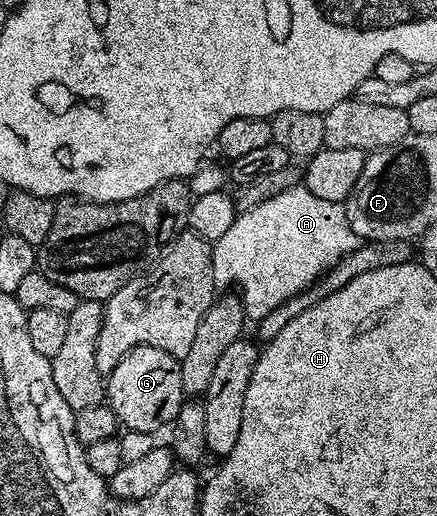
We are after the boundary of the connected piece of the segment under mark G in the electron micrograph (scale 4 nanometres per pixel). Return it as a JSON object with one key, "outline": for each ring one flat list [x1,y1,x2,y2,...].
{"outline":[[137,345,107,375,105,395,107,404,113,409,113,413,118,422,126,430,134,429,144,433,160,434,161,428,172,426,175,415,179,411,182,401,186,400,187,394,184,391,182,376,180,375,181,362,176,357,167,355,167,351,159,351,159,347,147,347]]}

